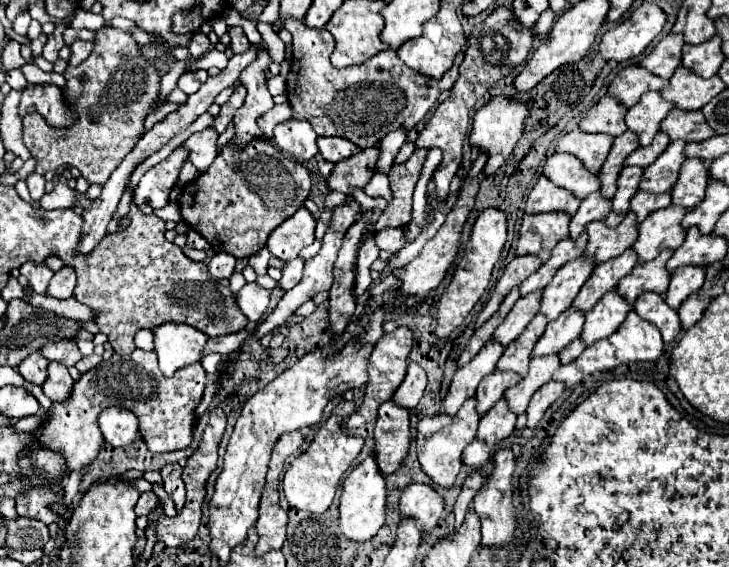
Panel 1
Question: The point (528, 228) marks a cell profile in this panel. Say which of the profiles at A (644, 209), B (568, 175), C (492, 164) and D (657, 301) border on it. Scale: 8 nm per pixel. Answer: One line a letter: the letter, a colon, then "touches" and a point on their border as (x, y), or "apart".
A: apart
B: apart
C: apart
D: apart

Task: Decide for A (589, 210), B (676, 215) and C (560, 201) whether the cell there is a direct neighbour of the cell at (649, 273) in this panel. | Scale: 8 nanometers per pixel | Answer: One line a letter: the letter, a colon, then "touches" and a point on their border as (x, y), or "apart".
A: apart
B: touches (655, 257)
C: apart

